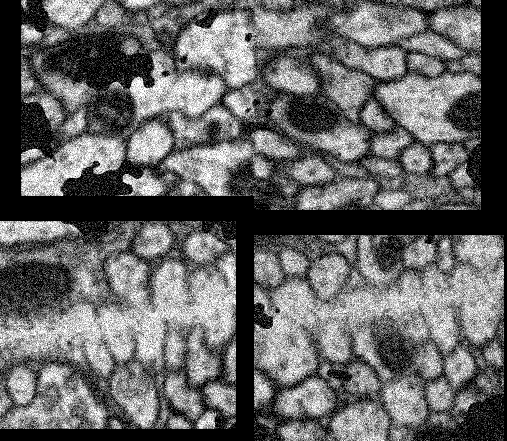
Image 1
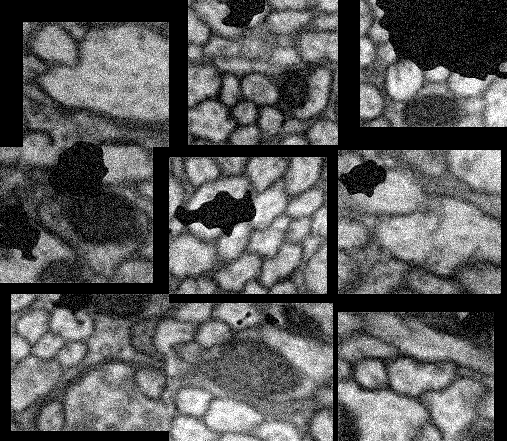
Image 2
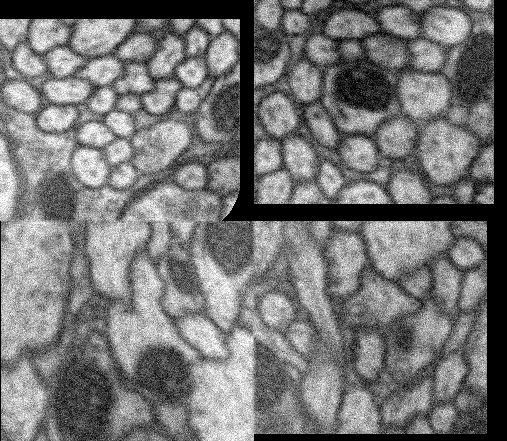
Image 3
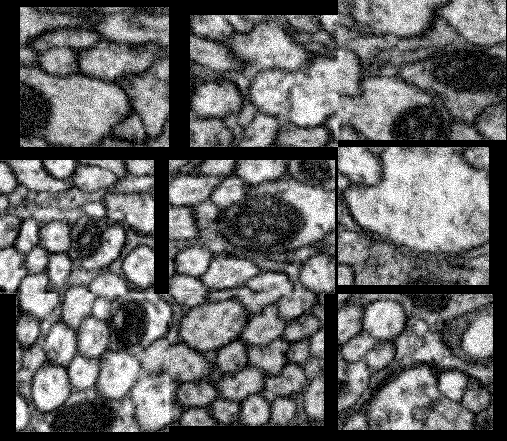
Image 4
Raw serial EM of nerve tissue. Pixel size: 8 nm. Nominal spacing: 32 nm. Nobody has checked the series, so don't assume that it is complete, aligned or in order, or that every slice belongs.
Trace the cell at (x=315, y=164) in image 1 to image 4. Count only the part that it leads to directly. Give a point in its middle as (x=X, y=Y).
(x=187, y=191)

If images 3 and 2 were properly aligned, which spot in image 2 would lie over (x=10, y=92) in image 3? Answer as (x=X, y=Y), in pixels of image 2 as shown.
(x=325, y=419)

